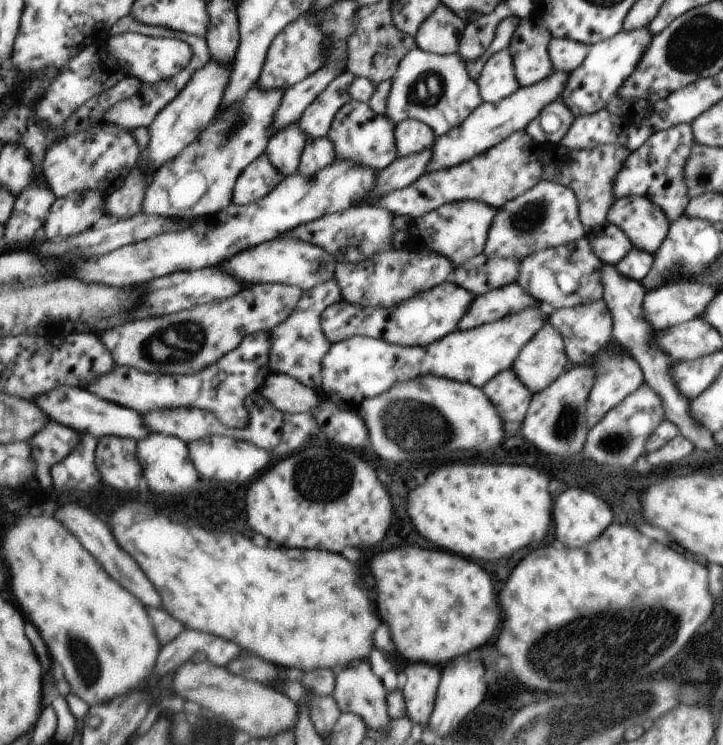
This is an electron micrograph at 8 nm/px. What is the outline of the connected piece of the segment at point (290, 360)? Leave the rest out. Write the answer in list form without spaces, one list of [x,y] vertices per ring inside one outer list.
[[[334,277],[321,282],[321,286],[313,286],[311,290],[306,290],[301,294],[292,314],[289,314],[289,317],[285,318],[281,325],[269,331],[271,348],[269,348],[267,356],[267,368],[271,373],[287,374],[287,376],[295,378],[299,384],[303,384],[303,388],[319,392],[322,384],[321,358],[325,356],[330,345],[327,338],[323,336],[319,317],[326,305],[339,302],[339,300],[342,300],[342,296]]]

